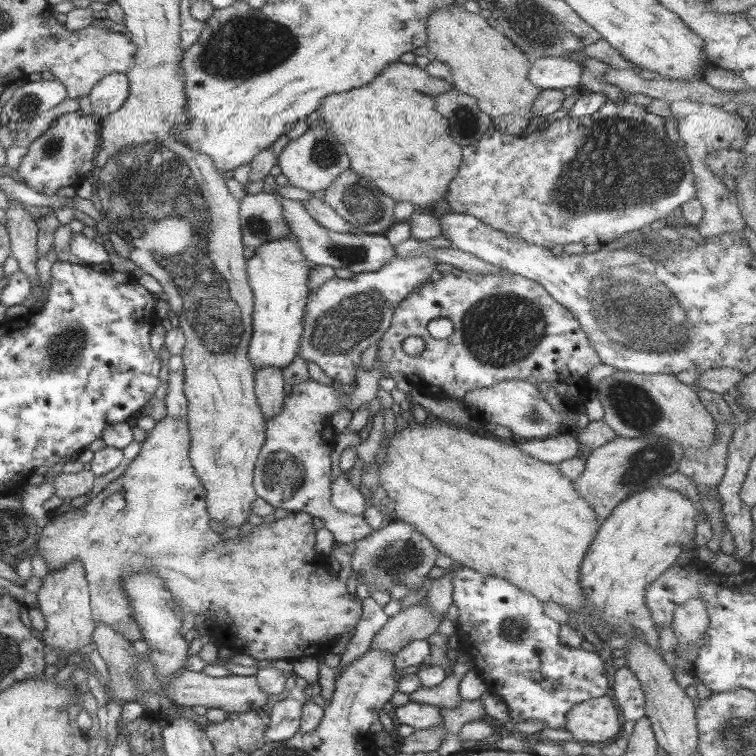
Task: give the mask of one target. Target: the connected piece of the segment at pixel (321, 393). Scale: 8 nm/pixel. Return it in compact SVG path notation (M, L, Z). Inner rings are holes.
M376 358L372 370L356 370L356 386L347 388L342 396L332 386L320 384L311 378L295 384L291 394L285 396L279 414L266 420L266 440L253 473L256 495L274 509L282 508L291 513L305 513L313 518L320 518L339 543L352 545L362 538L367 538L373 529L363 516L341 512L331 504L333 483L330 455L336 444L336 433L330 420L339 410L348 409L354 413L364 402L370 404L371 400L377 397L380 390L378 380L382 376L384 365Z

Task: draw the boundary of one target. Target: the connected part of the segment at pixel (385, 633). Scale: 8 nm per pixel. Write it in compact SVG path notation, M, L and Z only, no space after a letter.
M427 596L418 604L406 608L388 618L386 625L382 629L378 630L378 633L374 635L372 644L369 650L384 650L384 652L390 652L390 654L396 654L402 650L405 646L408 646L412 641L426 641L431 634L438 632L439 624L441 624L443 616L432 616L430 610L426 608Z

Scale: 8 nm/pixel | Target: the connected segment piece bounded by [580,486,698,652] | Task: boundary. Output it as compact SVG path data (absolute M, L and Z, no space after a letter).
M660 486L632 494L606 518L580 568L580 587L594 607L597 620L591 621L599 634L606 636L605 629L626 622L641 630L648 646L660 652L657 628L646 605L646 590L650 582L676 564L682 551L698 547L694 541L696 513L692 500Z

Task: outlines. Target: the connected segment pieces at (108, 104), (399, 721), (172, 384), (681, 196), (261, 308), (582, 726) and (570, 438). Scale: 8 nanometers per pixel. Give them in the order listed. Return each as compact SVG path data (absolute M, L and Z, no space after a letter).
M126 73L108 74L94 85L89 96L94 114L106 118L122 108L129 95L129 80Z
M410 701L404 706L395 707L394 710L393 719L396 725L408 725L414 730L443 725L440 708L435 705Z
M181 354L170 355L168 374L168 393L165 397L167 416L186 419L188 401L184 392L185 366Z
M584 52L567 55L567 58L580 60L580 64L584 66L582 79L580 79L580 90L583 92L603 94L608 98L608 101L591 116L575 118L567 115L561 120L549 123L548 126L542 126L542 128L538 128L538 130L534 130L528 135L518 136L506 134L496 128L496 126L491 126L474 145L470 144L463 147L462 164L460 165L459 174L450 181L446 196L452 213L470 214L470 216L478 218L479 221L485 222L487 225L494 227L494 229L505 232L508 237L520 237L522 241L530 242L531 244L536 244L549 250L558 245L564 247L565 245L572 244L572 242L576 242L576 244L583 242L585 246L598 243L605 247L608 242L614 242L614 240L618 240L618 238L624 236L624 234L628 234L628 232L646 228L652 222L666 218L672 210L680 208L682 203L696 199L696 181L694 181L690 159L682 147L678 146L676 142L673 142L668 135L665 135L665 120L656 114L648 113L643 106L625 102L624 98L628 96L626 92L622 92L618 86L612 86L612 84L604 82L602 77L604 77L606 69L610 69L608 64L598 61L595 58L587 57Z
M291 235L263 243L247 260L247 274L253 290L253 335L248 354L256 369L264 366L286 368L300 346L304 332L303 318L308 303L310 268L297 240Z
M610 695L591 698L574 705L566 714L566 731L581 744L603 745L617 737L622 725L618 720L620 710Z
M572 430L545 439L526 440L518 444L518 448L539 462L559 465L564 460L577 457L582 445Z

